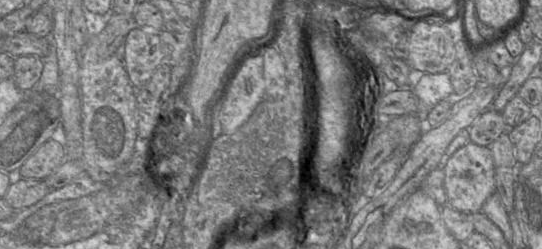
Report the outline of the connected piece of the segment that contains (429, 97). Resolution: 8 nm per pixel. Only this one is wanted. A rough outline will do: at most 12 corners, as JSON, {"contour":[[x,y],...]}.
{"contour":[[447,72],[425,73],[412,91],[424,123],[440,101],[455,94]]}

